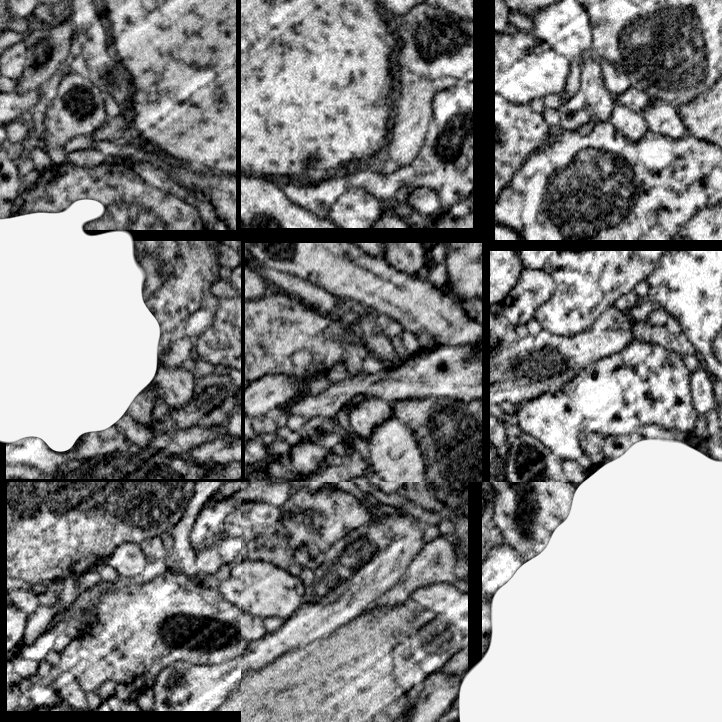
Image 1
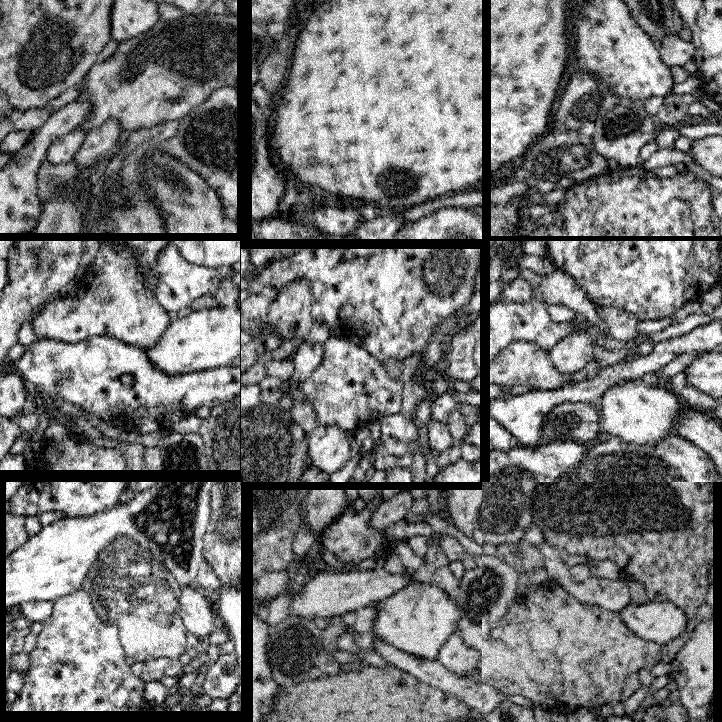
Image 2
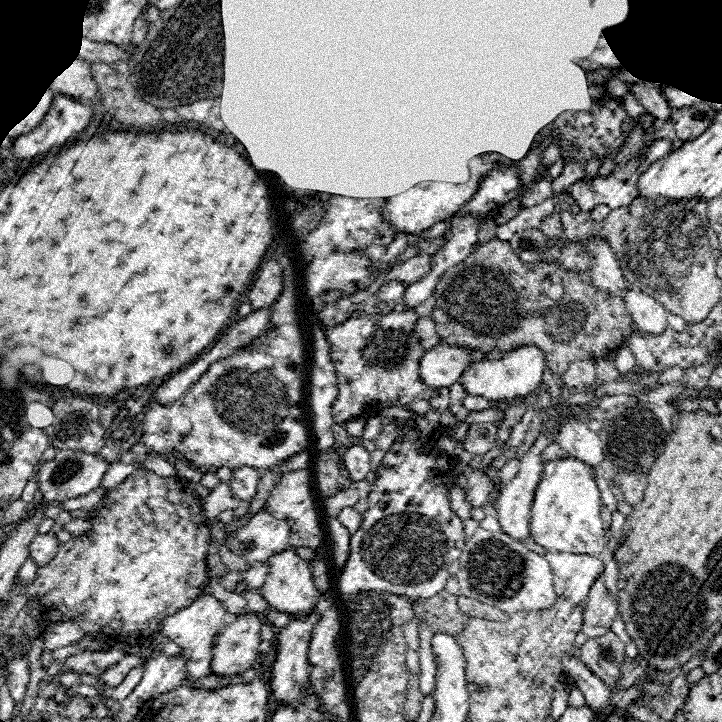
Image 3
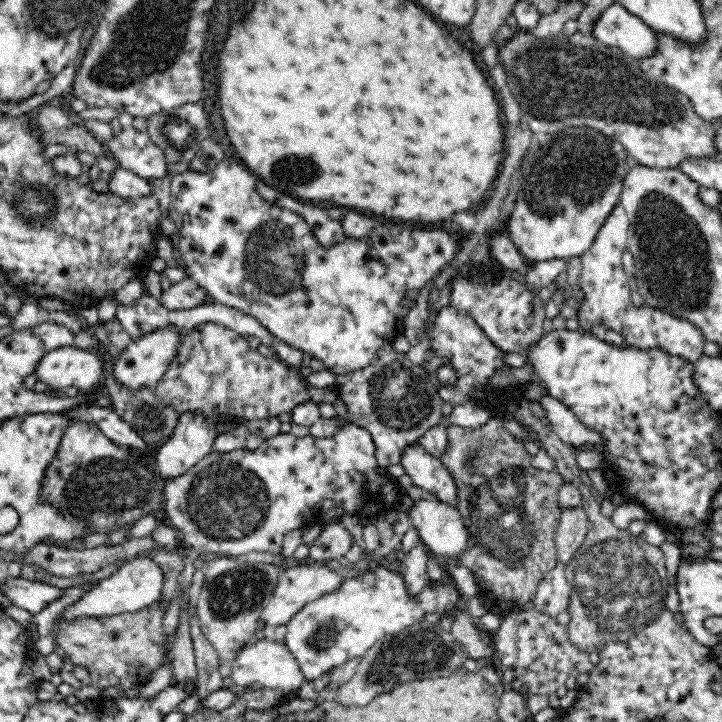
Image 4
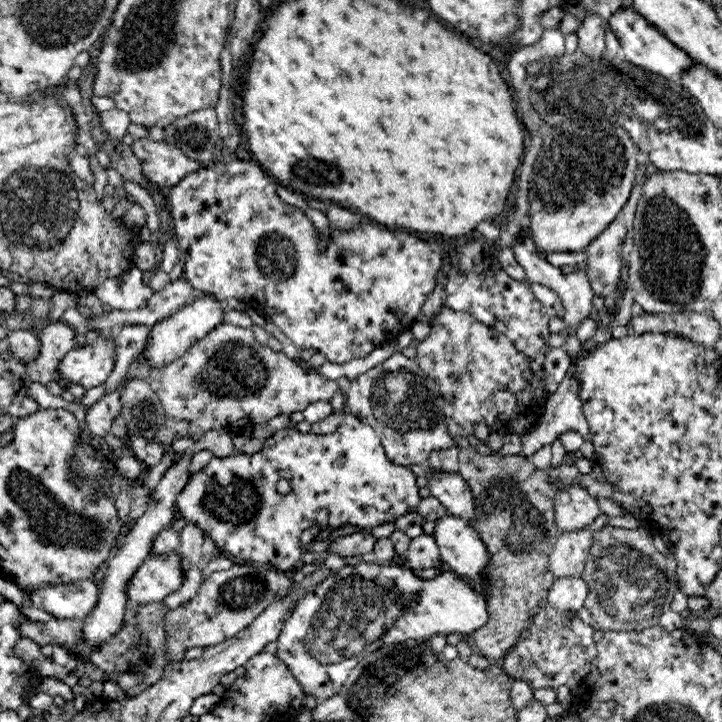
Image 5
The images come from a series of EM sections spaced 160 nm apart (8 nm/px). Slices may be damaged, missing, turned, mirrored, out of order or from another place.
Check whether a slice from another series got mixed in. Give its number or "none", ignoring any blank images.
none

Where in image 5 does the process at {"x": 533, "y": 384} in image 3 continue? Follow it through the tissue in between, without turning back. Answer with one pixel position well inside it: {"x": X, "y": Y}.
{"x": 457, "y": 542}

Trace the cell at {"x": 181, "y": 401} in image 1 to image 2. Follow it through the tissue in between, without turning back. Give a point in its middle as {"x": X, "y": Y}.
{"x": 574, "y": 351}

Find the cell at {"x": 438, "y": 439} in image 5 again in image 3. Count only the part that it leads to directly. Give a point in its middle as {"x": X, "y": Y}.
{"x": 377, "y": 361}

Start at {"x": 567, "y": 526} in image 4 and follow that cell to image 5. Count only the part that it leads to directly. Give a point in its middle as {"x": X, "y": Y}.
{"x": 569, "y": 554}

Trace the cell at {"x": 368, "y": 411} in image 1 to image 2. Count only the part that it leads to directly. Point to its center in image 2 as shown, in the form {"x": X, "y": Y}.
{"x": 330, "y": 447}

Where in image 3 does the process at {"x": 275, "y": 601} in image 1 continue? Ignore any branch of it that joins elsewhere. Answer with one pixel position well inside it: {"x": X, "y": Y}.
{"x": 566, "y": 520}

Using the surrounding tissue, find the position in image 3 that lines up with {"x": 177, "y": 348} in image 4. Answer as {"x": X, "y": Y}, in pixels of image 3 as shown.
{"x": 284, "y": 522}

